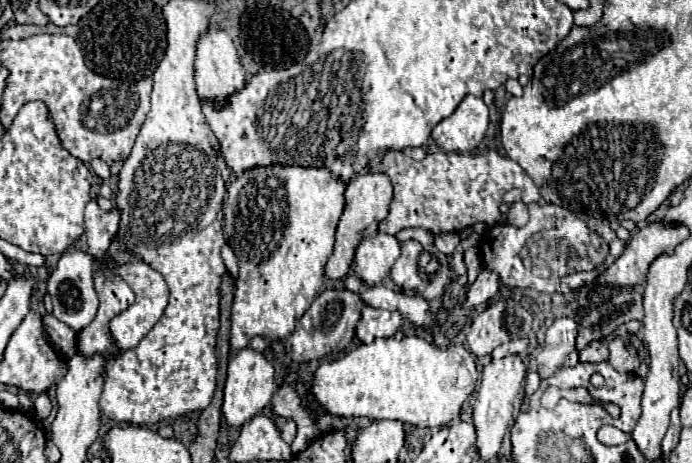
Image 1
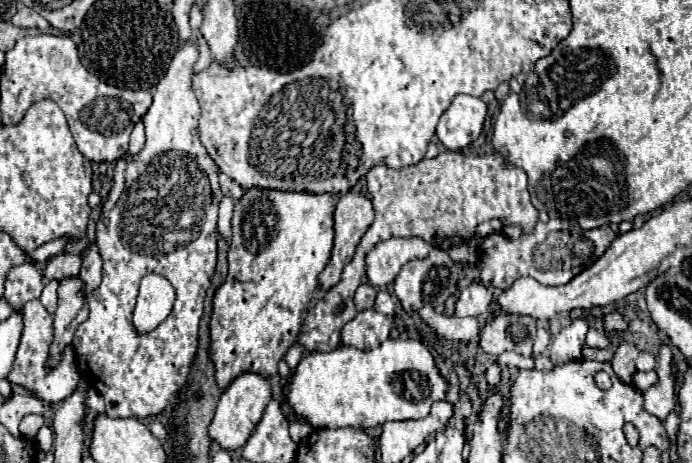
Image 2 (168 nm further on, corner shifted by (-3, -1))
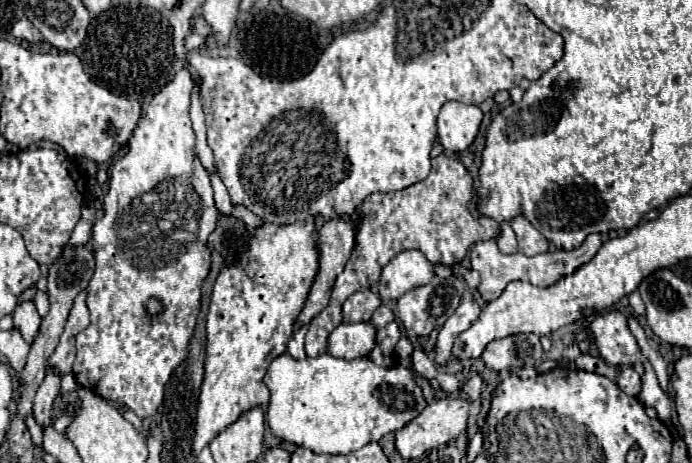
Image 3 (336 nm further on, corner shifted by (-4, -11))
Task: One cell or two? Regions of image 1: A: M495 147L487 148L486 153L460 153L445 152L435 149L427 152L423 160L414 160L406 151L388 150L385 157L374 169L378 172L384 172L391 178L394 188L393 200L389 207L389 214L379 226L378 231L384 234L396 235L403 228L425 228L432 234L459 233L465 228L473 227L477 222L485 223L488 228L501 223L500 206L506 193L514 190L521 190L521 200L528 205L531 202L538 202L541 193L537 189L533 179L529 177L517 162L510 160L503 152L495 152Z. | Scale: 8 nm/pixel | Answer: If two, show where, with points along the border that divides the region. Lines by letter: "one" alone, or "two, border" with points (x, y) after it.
A: one

